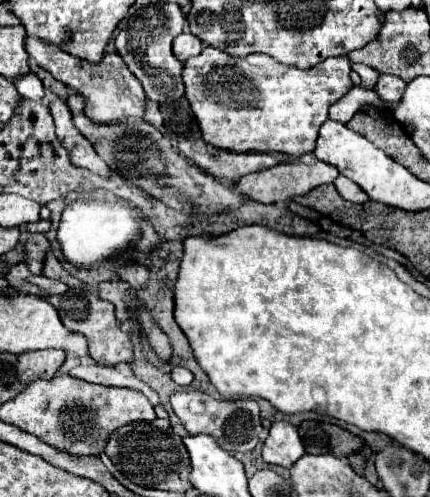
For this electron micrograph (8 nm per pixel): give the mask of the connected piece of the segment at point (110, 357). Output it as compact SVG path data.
M66 291L64 295L52 295L52 297L46 297L54 309L58 311L62 323L66 325L68 331L74 331L74 333L82 333L88 341L88 355L100 363L100 365L108 365L108 367L116 367L120 363L134 363L136 361L136 355L134 355L134 347L132 347L132 341L130 341L130 335L124 333L120 329L120 323L116 319L116 307L110 303L110 301L104 301L100 299L96 293L90 293L90 291Z

